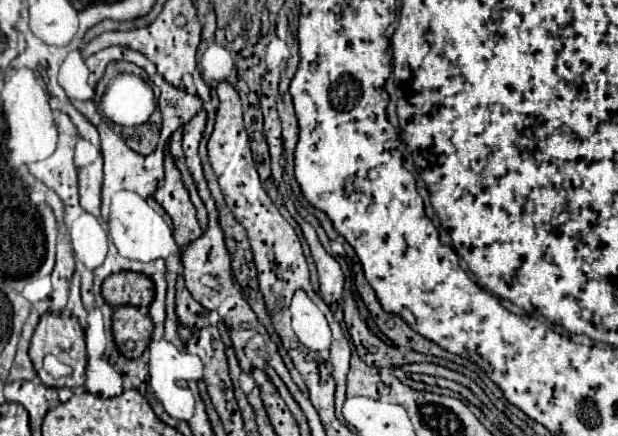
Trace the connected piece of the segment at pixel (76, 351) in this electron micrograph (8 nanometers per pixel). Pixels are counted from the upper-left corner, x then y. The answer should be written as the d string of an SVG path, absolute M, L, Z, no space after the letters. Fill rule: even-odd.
M45 314L33 334L33 340L31 340L31 348L29 348L29 356L31 356L31 362L41 378L41 382L49 388L79 388L83 386L85 382L85 366L87 366L87 352L85 352L85 334L79 326L79 322L75 318L61 318L59 314ZM47 354L55 354L57 358L61 358L65 364L69 364L73 368L73 374L71 376L65 376L65 378L59 378L55 380L53 376L49 376L45 370L43 370L43 358Z

